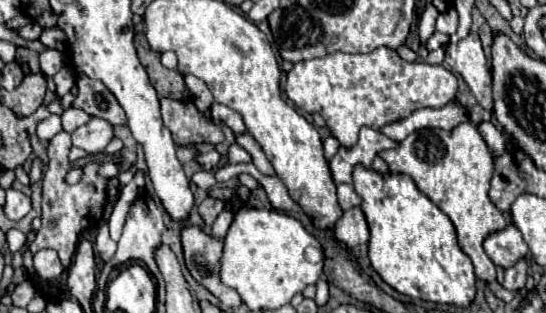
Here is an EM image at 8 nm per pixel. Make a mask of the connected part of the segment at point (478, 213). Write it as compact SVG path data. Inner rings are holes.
M469 121L457 125L447 135L443 129L421 129L411 133L397 149L378 154L388 165L390 172L409 175L421 193L425 193L455 225L459 247L473 261L477 279L485 283L495 281L495 265L483 251L483 241L507 227L507 219L489 199L489 183L495 171L493 155L483 141L477 127Z

